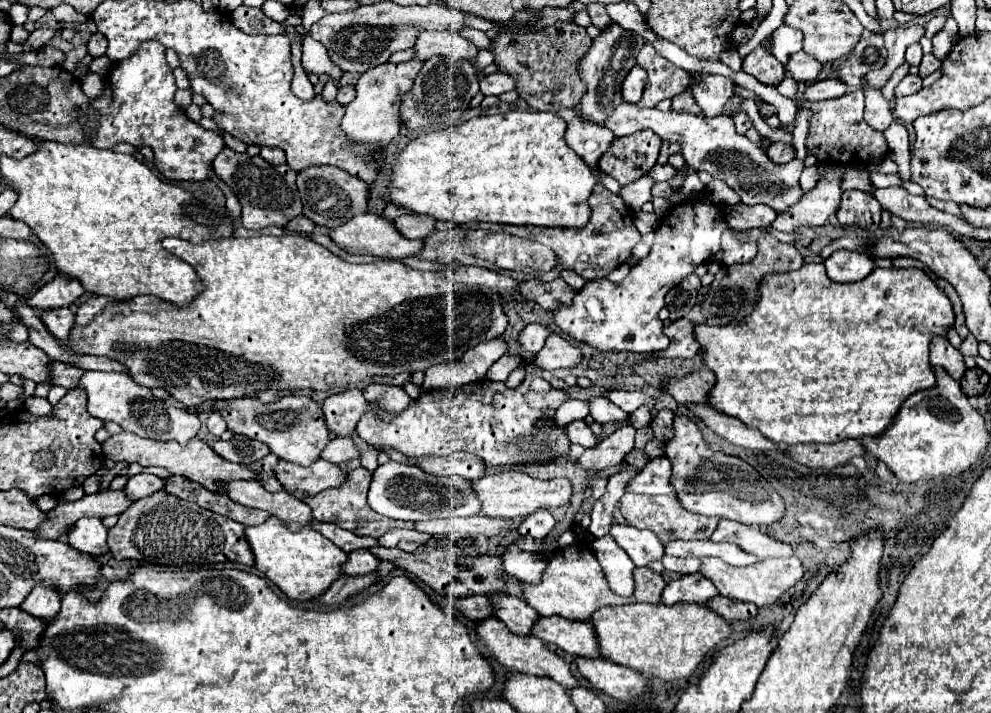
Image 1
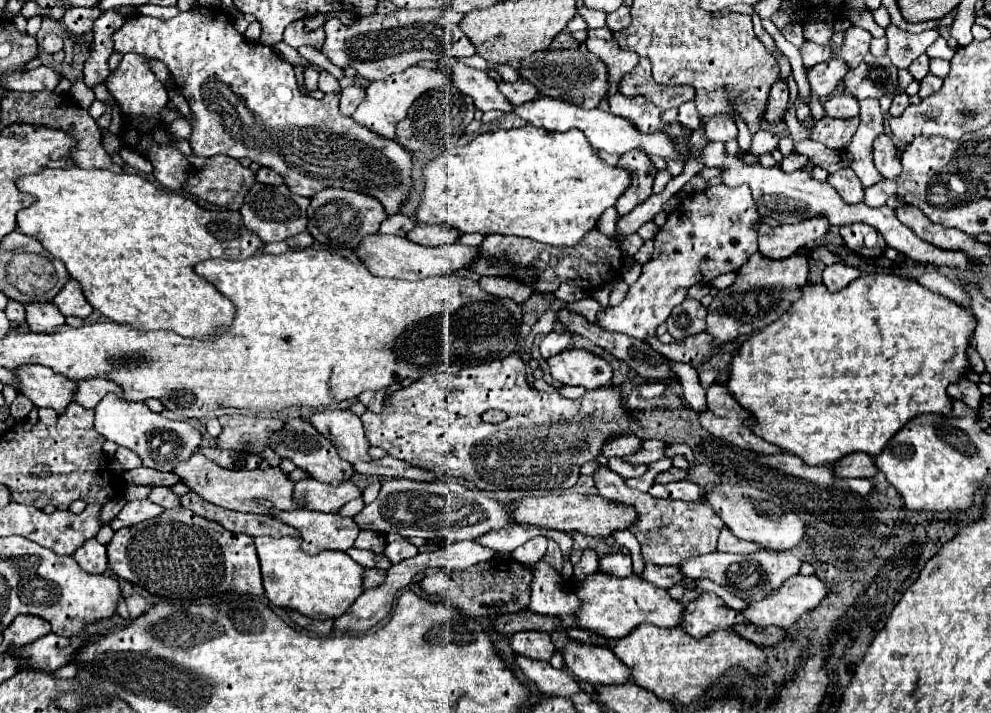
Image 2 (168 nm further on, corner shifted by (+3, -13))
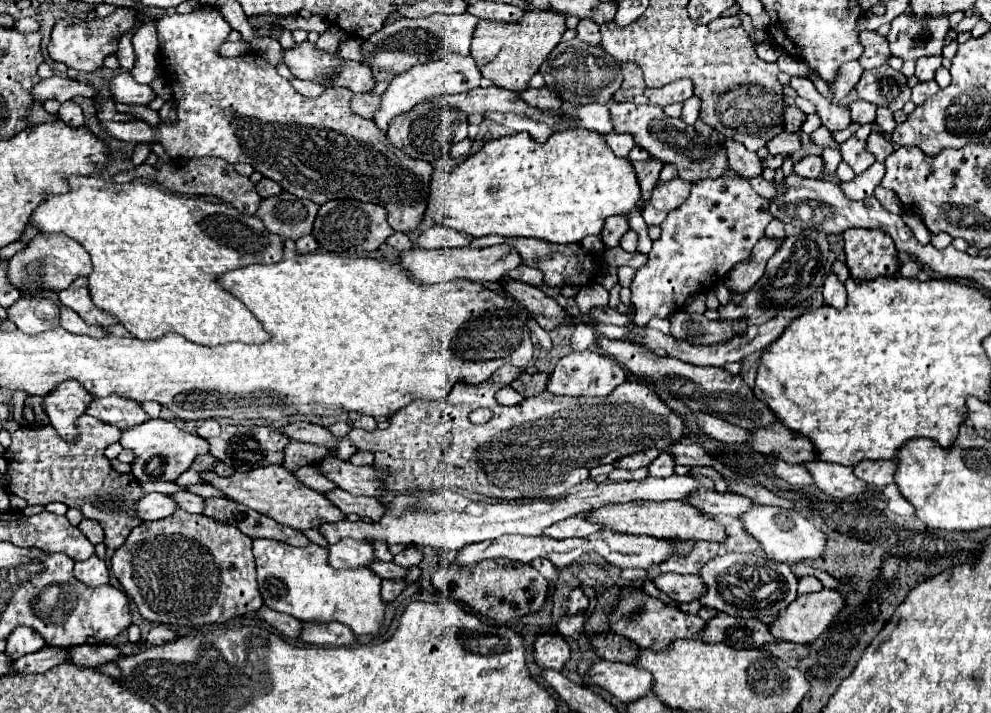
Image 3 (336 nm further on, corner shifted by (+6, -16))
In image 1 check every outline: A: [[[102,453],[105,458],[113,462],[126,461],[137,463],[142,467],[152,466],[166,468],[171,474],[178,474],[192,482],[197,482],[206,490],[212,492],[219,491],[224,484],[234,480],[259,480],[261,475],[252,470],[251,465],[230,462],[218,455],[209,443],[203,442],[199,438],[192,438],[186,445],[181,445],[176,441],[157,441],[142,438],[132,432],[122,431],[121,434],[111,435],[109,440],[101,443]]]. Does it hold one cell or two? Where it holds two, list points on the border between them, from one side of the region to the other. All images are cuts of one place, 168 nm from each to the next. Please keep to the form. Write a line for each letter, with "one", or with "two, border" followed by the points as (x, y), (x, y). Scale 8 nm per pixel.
A: one

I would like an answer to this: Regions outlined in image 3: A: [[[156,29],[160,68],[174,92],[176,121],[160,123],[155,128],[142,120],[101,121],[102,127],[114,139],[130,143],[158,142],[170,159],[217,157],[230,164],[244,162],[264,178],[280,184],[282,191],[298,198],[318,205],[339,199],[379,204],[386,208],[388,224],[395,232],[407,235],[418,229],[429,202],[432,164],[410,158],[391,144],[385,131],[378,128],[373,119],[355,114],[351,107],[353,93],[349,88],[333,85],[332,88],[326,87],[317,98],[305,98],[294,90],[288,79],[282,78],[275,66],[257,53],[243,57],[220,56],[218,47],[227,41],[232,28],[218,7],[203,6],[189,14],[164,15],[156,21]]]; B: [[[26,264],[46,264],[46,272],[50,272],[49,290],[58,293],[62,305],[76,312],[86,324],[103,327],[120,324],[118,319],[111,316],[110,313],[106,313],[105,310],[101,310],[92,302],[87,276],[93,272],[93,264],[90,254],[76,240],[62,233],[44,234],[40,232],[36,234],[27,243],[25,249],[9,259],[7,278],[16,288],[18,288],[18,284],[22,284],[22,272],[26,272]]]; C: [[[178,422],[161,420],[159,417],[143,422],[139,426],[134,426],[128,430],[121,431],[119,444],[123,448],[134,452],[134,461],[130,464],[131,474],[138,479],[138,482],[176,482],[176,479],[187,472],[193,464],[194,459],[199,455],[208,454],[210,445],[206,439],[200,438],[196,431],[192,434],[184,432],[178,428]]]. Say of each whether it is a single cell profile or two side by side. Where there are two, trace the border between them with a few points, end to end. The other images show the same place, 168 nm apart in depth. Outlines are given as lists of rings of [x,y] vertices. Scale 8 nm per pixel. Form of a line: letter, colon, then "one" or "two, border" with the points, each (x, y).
A: one
B: two, border (86, 277), (76, 278), (58, 293)
C: one

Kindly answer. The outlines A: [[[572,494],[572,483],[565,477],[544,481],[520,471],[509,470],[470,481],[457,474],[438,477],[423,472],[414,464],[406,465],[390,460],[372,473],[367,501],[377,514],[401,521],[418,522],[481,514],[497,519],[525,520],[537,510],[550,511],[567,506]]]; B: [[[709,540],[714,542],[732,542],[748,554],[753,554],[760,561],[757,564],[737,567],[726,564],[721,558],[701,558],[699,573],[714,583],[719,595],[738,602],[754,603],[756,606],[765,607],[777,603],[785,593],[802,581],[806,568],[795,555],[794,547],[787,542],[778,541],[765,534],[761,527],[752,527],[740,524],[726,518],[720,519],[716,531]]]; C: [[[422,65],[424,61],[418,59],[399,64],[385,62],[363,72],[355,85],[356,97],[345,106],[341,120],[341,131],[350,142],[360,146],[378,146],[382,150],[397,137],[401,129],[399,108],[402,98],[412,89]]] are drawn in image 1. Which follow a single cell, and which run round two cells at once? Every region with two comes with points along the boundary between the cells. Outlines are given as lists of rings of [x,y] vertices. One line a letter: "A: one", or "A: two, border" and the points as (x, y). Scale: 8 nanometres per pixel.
A: two, border (472, 481), (472, 490), (479, 499), (481, 513)
B: two, border (794, 555), (766, 557), (760, 560)
C: one

